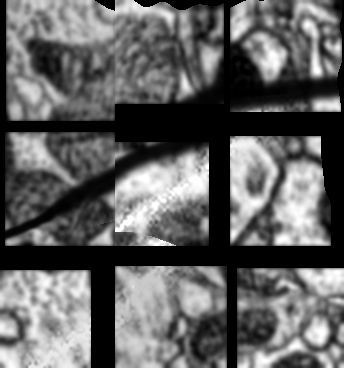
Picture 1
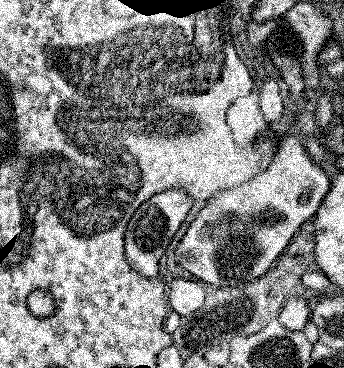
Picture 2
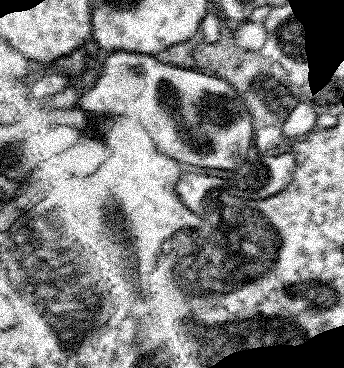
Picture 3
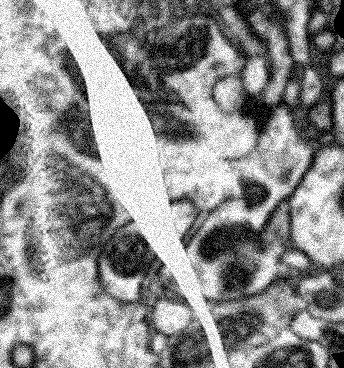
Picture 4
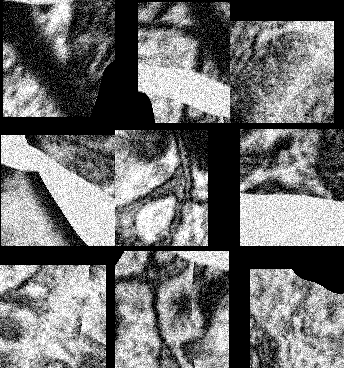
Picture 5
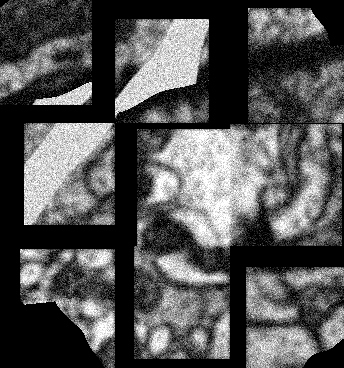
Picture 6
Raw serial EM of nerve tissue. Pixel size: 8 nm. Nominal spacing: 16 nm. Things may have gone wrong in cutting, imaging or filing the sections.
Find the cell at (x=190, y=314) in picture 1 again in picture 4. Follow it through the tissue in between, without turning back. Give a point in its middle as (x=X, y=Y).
(x=173, y=317)

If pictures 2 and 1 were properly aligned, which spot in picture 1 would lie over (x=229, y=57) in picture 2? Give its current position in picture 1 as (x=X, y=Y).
(x=182, y=82)

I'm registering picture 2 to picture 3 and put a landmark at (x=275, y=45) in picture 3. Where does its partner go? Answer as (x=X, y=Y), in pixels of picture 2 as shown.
(x=276, y=335)

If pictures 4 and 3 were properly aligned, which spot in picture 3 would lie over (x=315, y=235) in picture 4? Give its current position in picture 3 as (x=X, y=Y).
(x=177, y=16)

